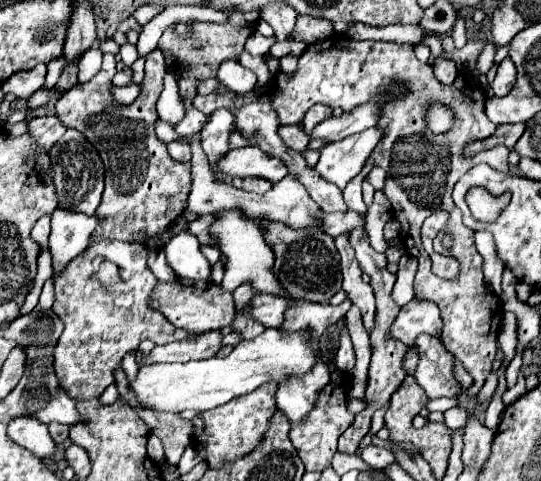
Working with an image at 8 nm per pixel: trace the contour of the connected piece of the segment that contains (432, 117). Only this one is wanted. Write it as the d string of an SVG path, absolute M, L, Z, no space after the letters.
M444 104L430 106L430 108L426 110L424 120L426 120L426 124L430 126L430 130L432 130L434 134L444 134L444 132L448 132L448 130L452 128L452 124L454 124L454 112L450 112L450 108L444 106Z

